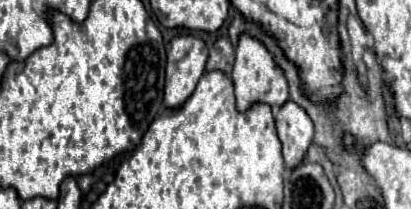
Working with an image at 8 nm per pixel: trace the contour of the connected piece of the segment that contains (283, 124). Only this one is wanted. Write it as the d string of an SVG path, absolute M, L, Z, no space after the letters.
M292 100L282 104L274 112L274 118L276 118L278 138L282 142L286 168L292 170L294 166L298 166L304 160L308 146L312 144L314 124L310 116L306 114L306 110Z

